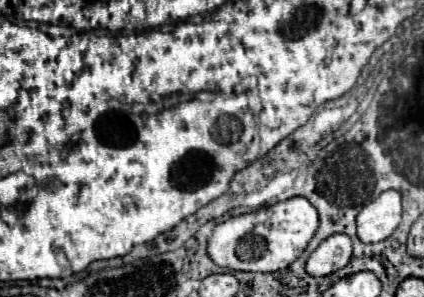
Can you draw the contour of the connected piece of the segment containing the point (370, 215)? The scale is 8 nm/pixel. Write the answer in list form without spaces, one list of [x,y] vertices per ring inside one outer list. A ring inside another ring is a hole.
[[[395,190],[383,192],[357,216],[357,236],[361,242],[381,242],[393,234],[401,222],[401,196]]]

